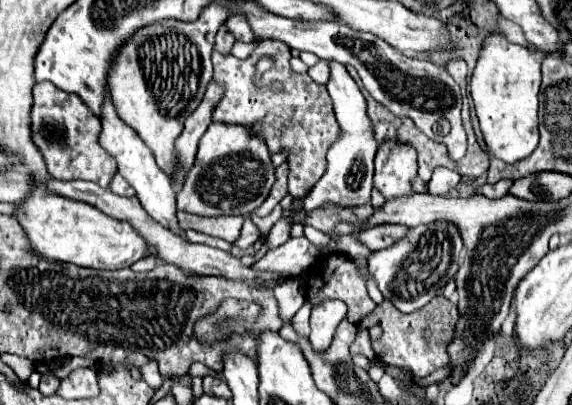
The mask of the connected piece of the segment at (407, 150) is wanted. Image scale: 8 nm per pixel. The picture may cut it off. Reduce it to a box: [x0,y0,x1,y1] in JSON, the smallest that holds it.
[374,143,416,201]

